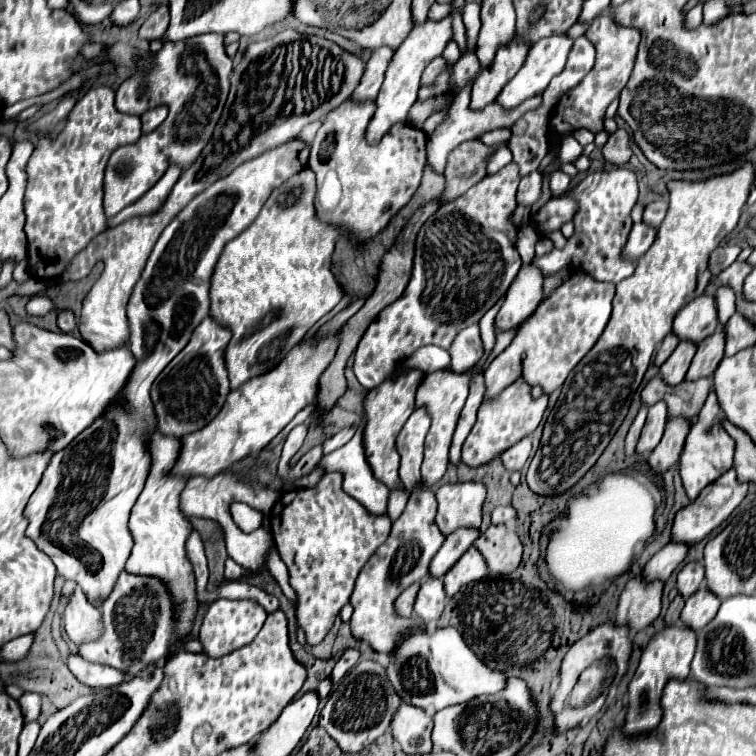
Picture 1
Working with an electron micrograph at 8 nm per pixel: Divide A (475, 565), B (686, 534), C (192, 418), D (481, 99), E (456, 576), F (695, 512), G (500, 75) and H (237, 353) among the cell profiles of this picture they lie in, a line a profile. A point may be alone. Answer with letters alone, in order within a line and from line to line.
A E
B F
C
D G
H

